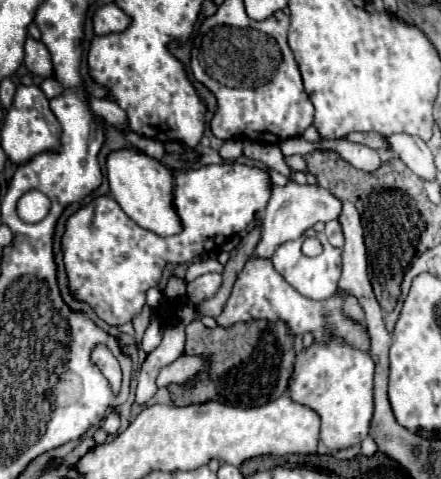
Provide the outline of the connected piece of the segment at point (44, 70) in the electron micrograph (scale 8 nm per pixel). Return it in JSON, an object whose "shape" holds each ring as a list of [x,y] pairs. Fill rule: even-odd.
{"shape":[[[29,38],[25,44],[25,68],[31,74],[37,74],[41,78],[49,78],[53,74],[51,66],[51,56],[49,50],[45,48],[43,42]]]}

